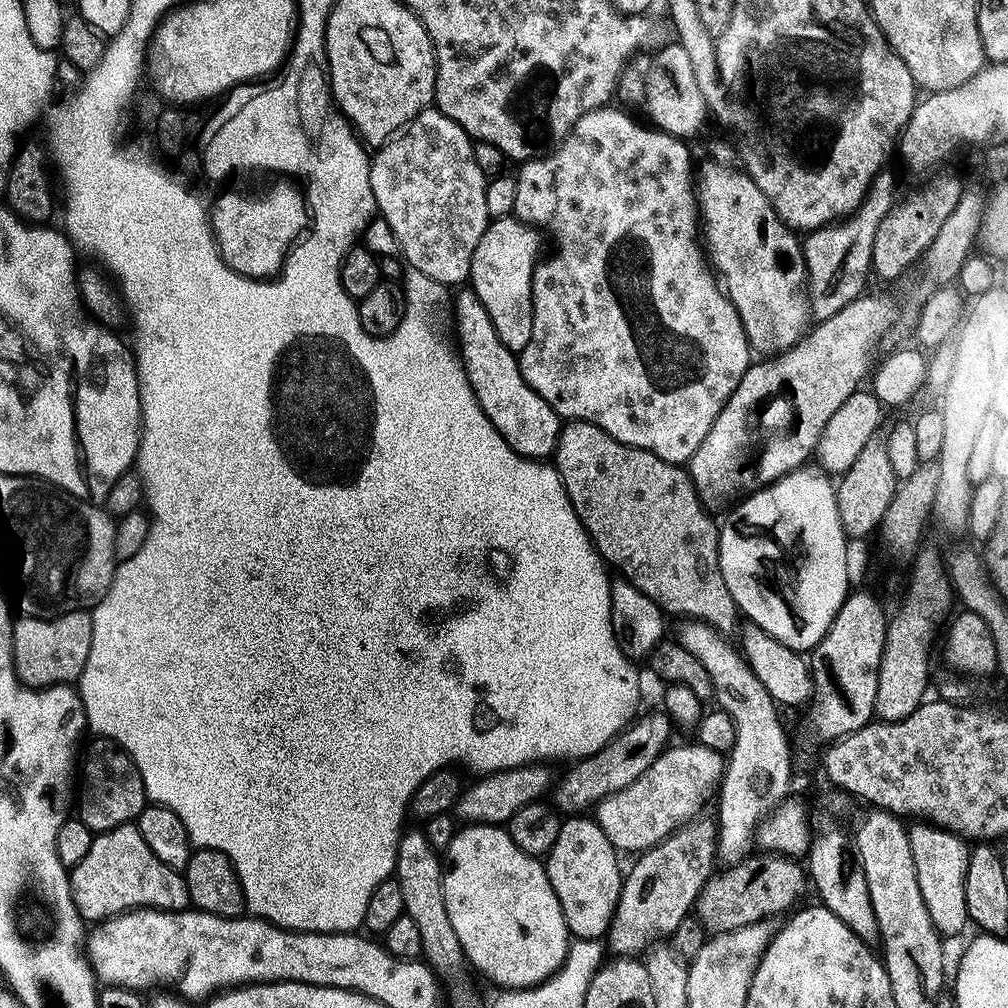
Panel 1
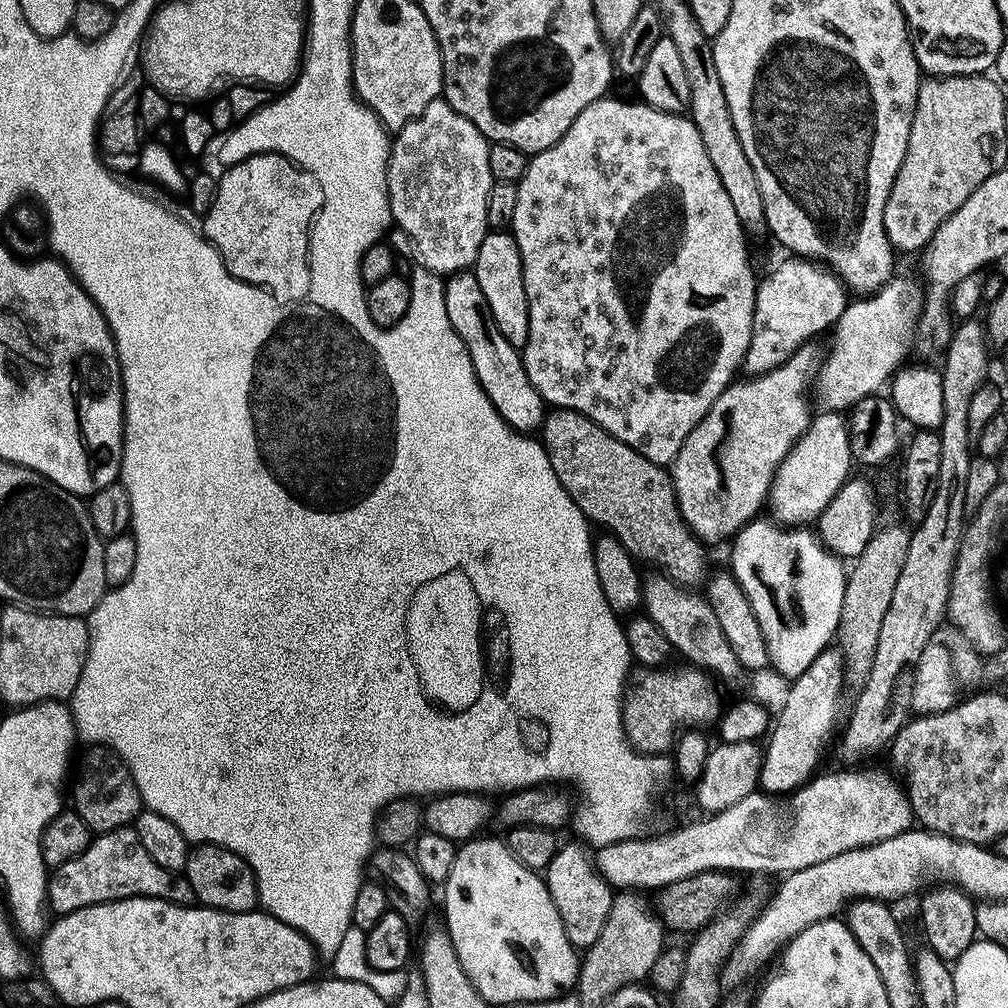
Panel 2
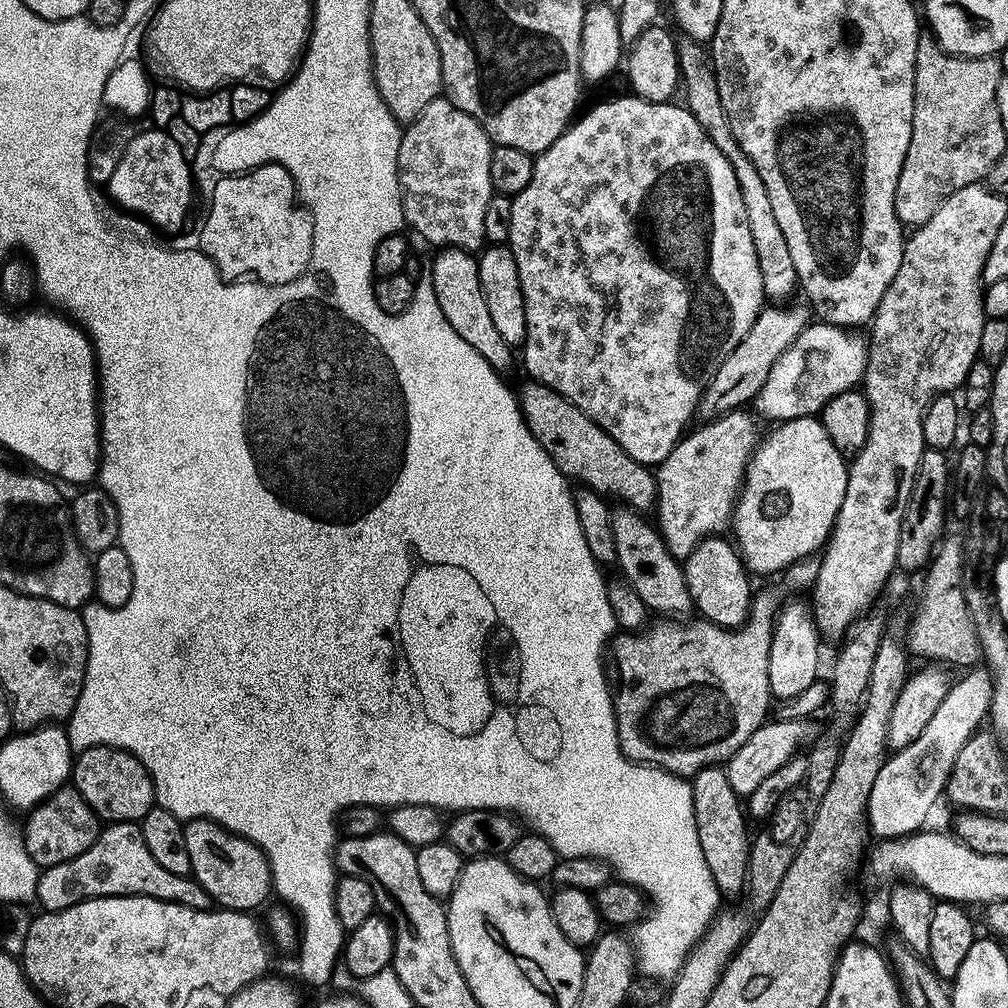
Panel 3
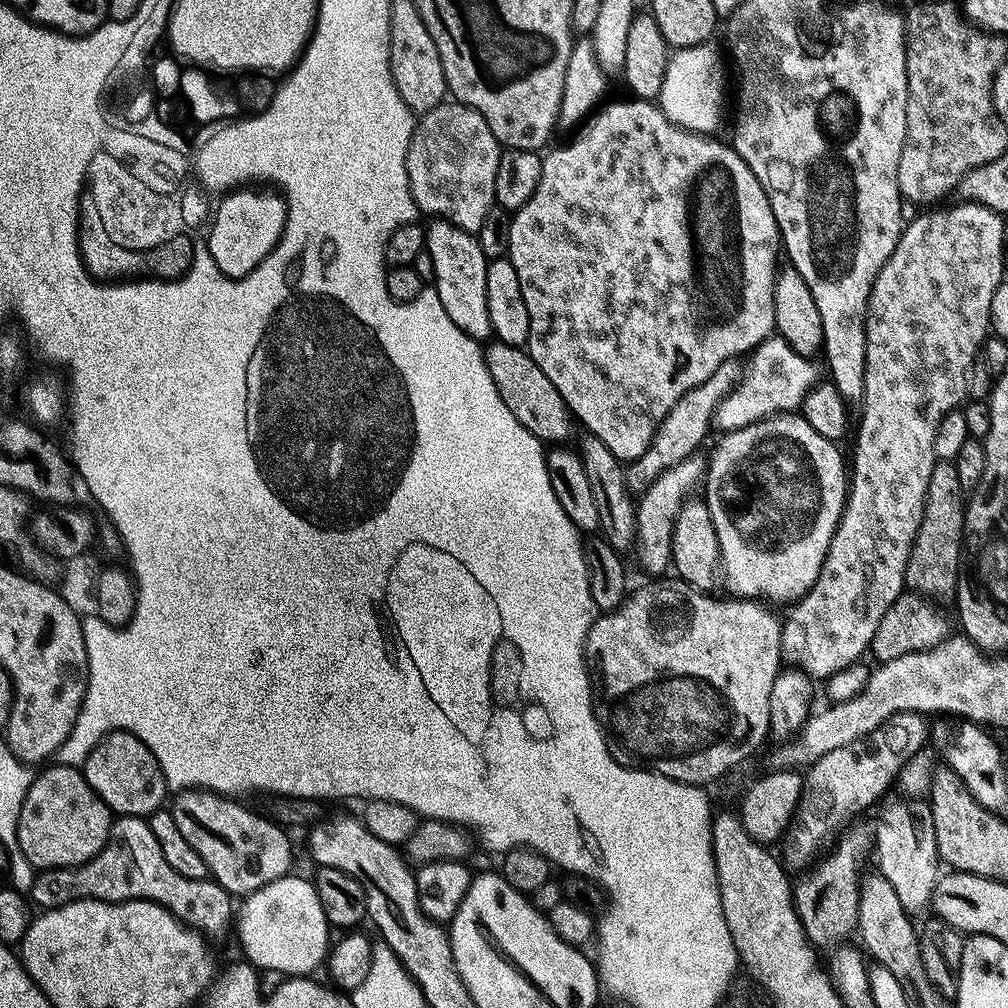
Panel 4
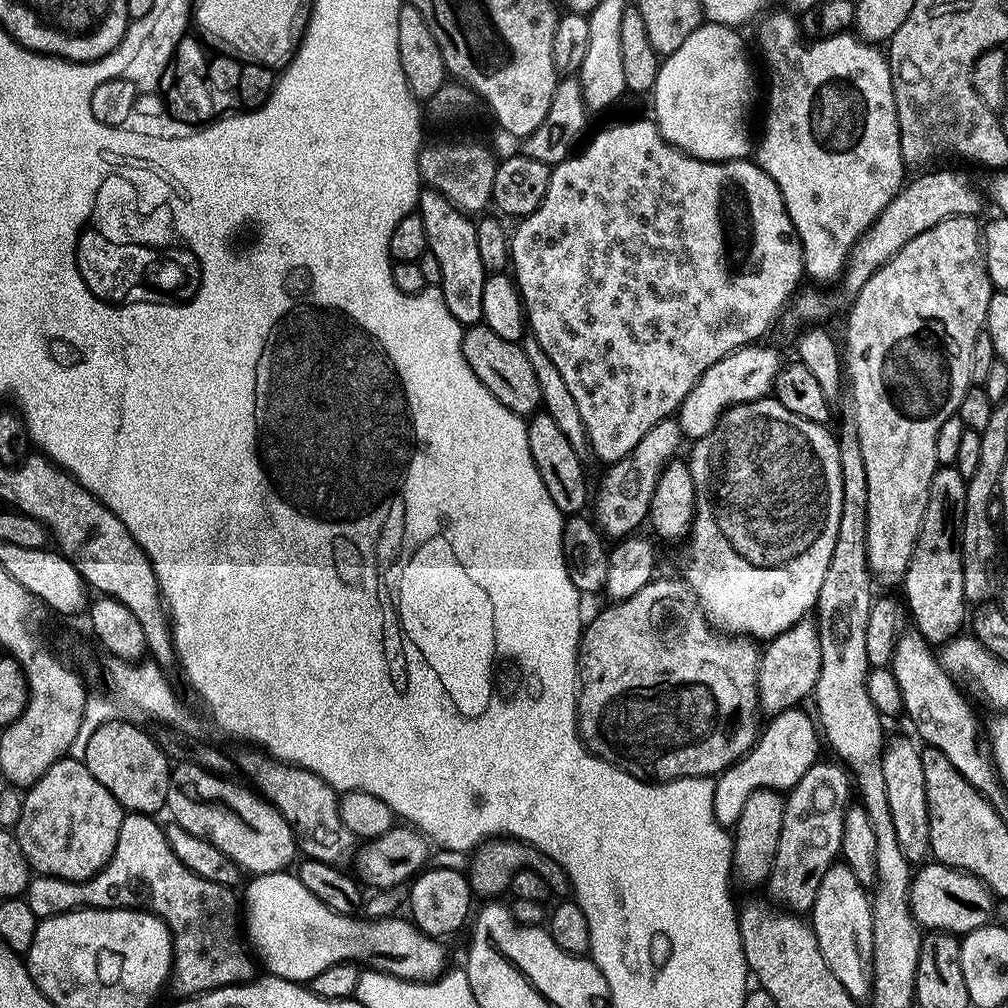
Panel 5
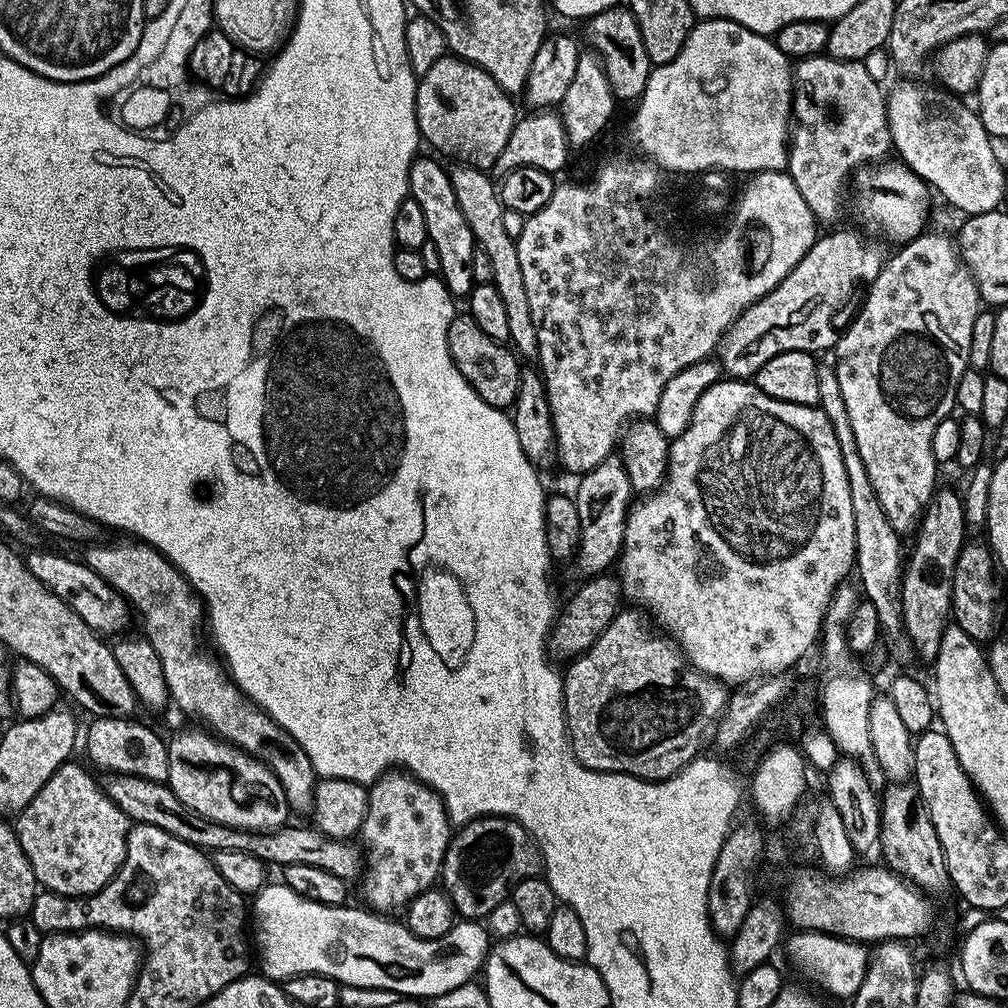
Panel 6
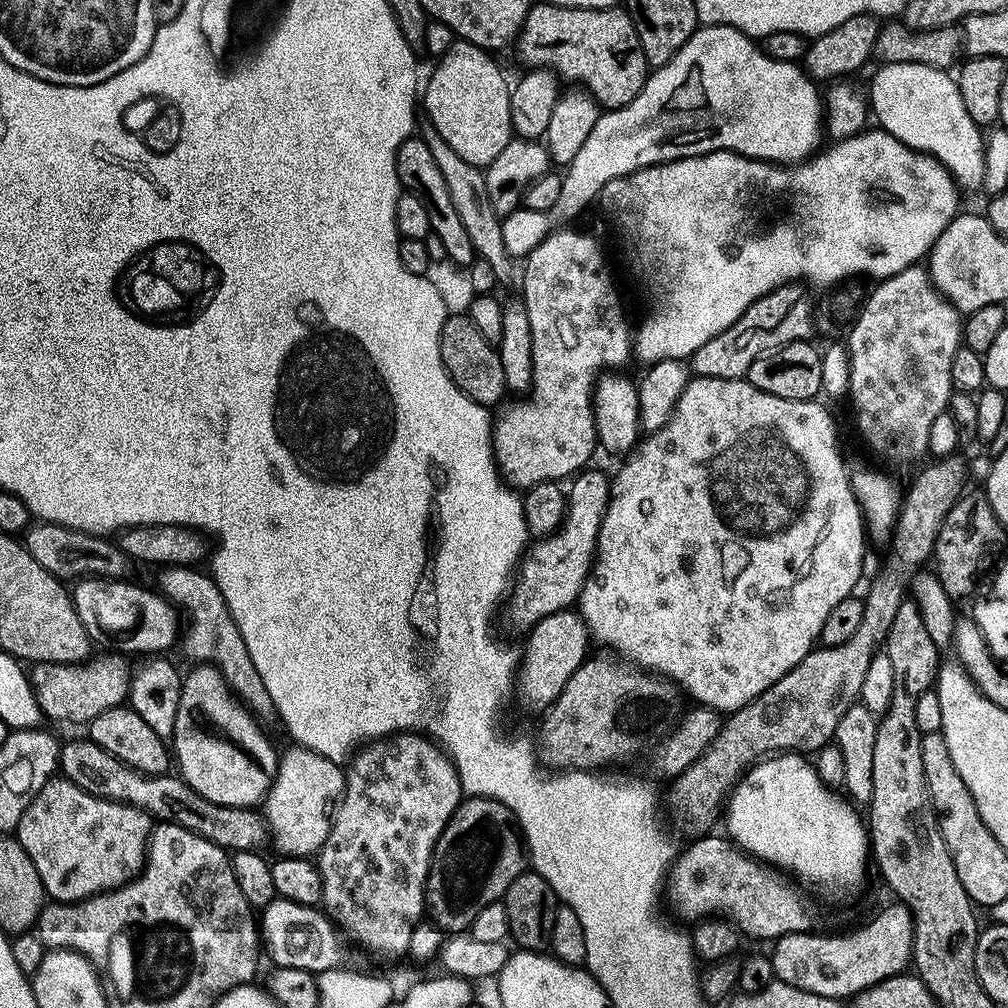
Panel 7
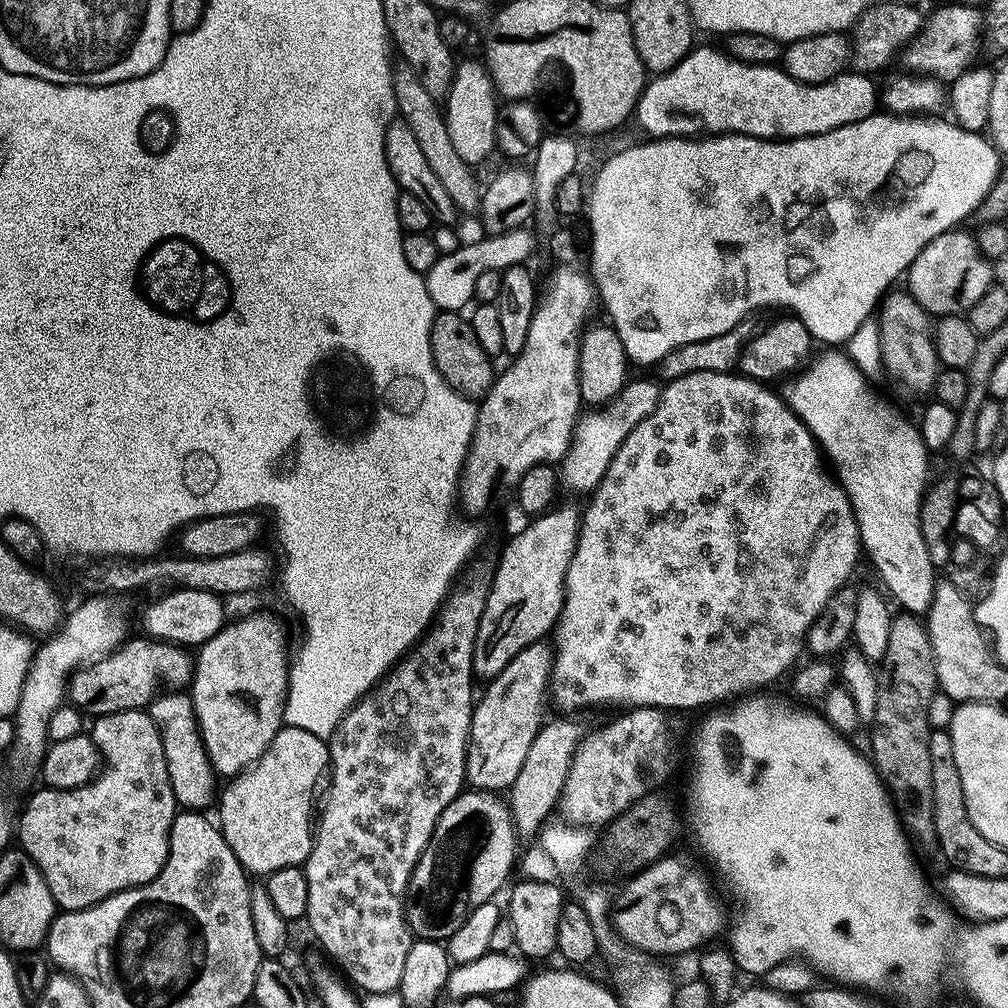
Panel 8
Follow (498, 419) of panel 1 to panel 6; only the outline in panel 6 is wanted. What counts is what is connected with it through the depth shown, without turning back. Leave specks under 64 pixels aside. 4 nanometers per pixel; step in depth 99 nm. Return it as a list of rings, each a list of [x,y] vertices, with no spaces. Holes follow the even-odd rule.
[[[417,155],[410,166],[408,175],[410,198],[418,202],[418,206],[422,206],[422,214],[426,214],[428,240],[438,250],[438,259],[441,262],[439,275],[453,297],[464,298],[472,291],[474,281],[471,274],[471,260],[478,245],[472,237],[470,226],[466,226],[466,218],[462,218],[458,198],[454,198],[454,186],[448,177],[449,169],[443,168],[438,161],[424,155]]]

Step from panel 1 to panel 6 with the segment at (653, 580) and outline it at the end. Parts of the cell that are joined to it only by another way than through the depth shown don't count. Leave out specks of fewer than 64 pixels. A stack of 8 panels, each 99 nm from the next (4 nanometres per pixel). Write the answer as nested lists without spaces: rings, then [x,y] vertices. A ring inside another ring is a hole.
[[[458,314],[448,327],[448,349],[450,358],[454,366],[458,366],[462,378],[466,378],[468,385],[487,404],[501,410],[511,409],[516,403],[522,364],[517,353],[507,343],[490,338],[490,334],[485,334],[482,326],[478,326],[472,316]]]

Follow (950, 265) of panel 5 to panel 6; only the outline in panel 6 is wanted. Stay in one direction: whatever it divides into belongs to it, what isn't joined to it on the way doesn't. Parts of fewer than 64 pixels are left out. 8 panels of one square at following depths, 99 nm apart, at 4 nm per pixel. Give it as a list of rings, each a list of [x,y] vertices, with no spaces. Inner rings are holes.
[[[925,231],[915,236],[907,244],[895,249],[896,256],[889,255],[885,266],[878,274],[878,278],[867,285],[868,297],[860,308],[860,313],[852,320],[848,329],[839,333],[834,349],[834,367],[838,378],[838,385],[842,390],[842,399],[846,406],[847,417],[850,418],[850,427],[854,432],[854,440],[857,443],[855,455],[864,463],[862,472],[869,476],[873,484],[874,494],[889,519],[890,526],[899,534],[911,533],[917,527],[918,521],[924,511],[924,505],[932,497],[932,493],[938,487],[936,471],[938,465],[934,458],[932,439],[934,430],[938,430],[938,422],[949,419],[956,408],[956,395],[958,394],[958,382],[962,382],[962,374],[969,371],[968,355],[970,354],[970,334],[974,334],[974,318],[982,311],[980,291],[974,282],[964,260],[960,256],[957,241],[940,232]]]

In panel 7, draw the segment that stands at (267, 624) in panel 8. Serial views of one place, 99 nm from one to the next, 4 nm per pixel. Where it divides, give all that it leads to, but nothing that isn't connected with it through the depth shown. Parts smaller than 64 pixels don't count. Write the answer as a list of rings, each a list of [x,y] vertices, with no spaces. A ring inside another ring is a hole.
[[[202,664],[193,667],[193,672],[183,677],[184,685],[182,686],[182,694],[178,698],[178,714],[174,718],[174,730],[170,737],[170,746],[174,751],[174,764],[178,769],[180,779],[185,780],[194,791],[202,794],[202,798],[210,798],[210,802],[221,804],[222,806],[232,806],[234,808],[251,808],[263,805],[264,797],[268,795],[272,788],[272,780],[276,777],[276,765],[278,763],[278,751],[274,745],[268,741],[268,736],[265,729],[262,727],[259,720],[248,711],[247,707],[234,695],[231,688],[224,682],[224,676],[217,668],[213,668],[211,664]]]

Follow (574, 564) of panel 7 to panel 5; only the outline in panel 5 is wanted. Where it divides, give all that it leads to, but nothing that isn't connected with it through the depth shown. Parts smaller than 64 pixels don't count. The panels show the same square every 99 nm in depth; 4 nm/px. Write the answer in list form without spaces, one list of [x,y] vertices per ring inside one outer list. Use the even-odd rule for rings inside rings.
[[[665,418],[649,430],[646,438],[642,438],[642,442],[638,442],[638,446],[634,446],[626,458],[603,469],[604,477],[601,478],[600,485],[597,488],[595,485],[594,488],[594,523],[605,537],[613,536],[611,539],[619,542],[633,535],[639,529],[636,527],[648,520],[654,486],[658,486],[661,470],[679,453],[676,451],[680,448],[680,440],[682,441],[682,433],[679,423],[675,419]]]

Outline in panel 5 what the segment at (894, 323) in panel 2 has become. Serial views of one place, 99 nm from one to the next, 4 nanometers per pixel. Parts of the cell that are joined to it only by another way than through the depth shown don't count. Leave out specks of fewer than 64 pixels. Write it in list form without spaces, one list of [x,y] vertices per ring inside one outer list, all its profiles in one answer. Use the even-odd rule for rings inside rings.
[[[760,346],[735,348],[733,352],[726,354],[726,358],[714,362],[714,366],[710,366],[700,375],[690,394],[686,394],[678,409],[678,423],[681,433],[687,439],[689,436],[689,441],[695,442],[710,434],[710,430],[714,430],[727,408],[763,400],[773,391],[776,376],[782,367],[782,359],[772,348],[756,347]]]

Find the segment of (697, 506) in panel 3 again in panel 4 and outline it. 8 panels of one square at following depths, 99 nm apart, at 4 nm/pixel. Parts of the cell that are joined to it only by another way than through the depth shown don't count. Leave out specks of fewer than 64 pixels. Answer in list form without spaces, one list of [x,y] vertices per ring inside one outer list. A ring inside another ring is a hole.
[[[693,454],[688,459],[678,462],[678,466],[670,466],[670,470],[662,473],[654,483],[645,488],[636,505],[636,538],[634,553],[640,568],[649,572],[649,577],[660,578],[669,571],[672,558],[672,535],[676,525],[676,515],[684,501],[693,495],[692,492],[701,487],[706,476],[706,460],[700,454]]]

